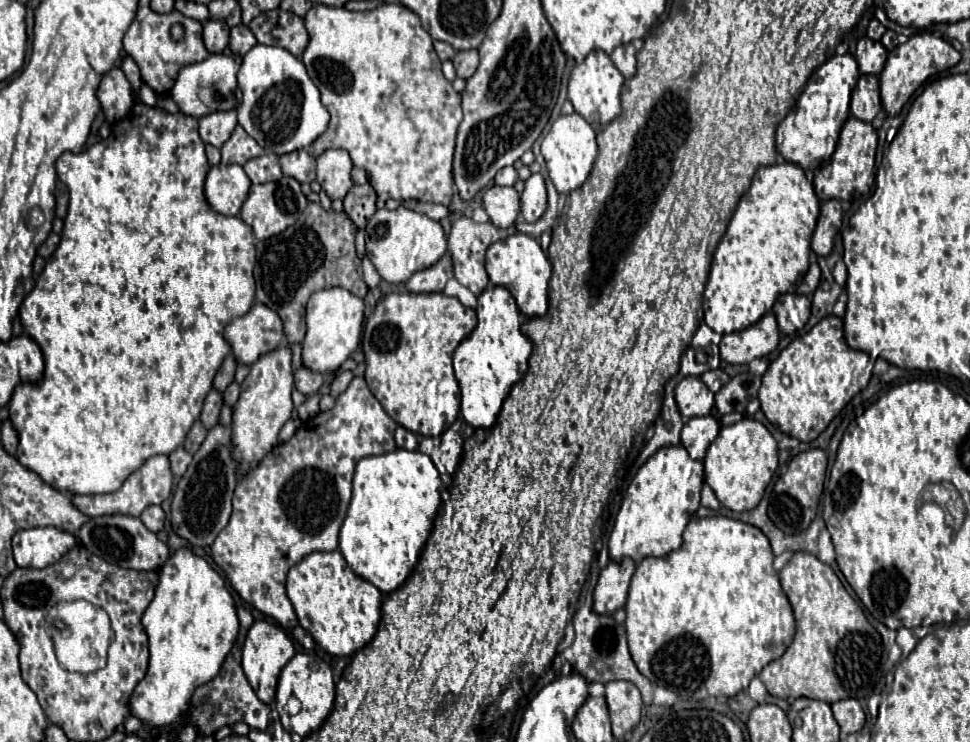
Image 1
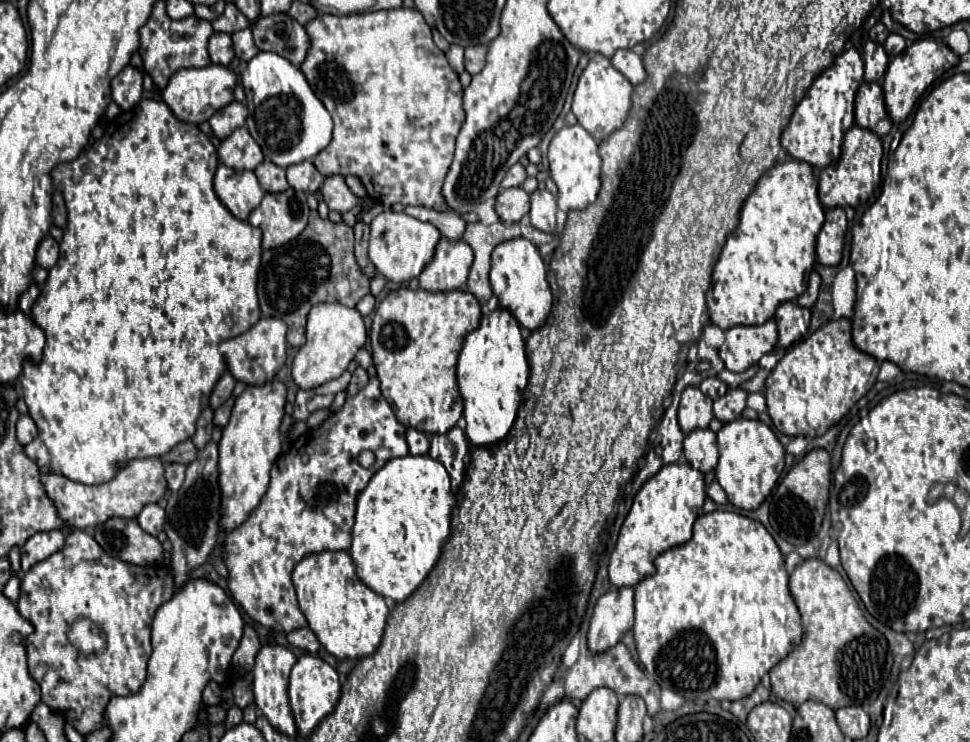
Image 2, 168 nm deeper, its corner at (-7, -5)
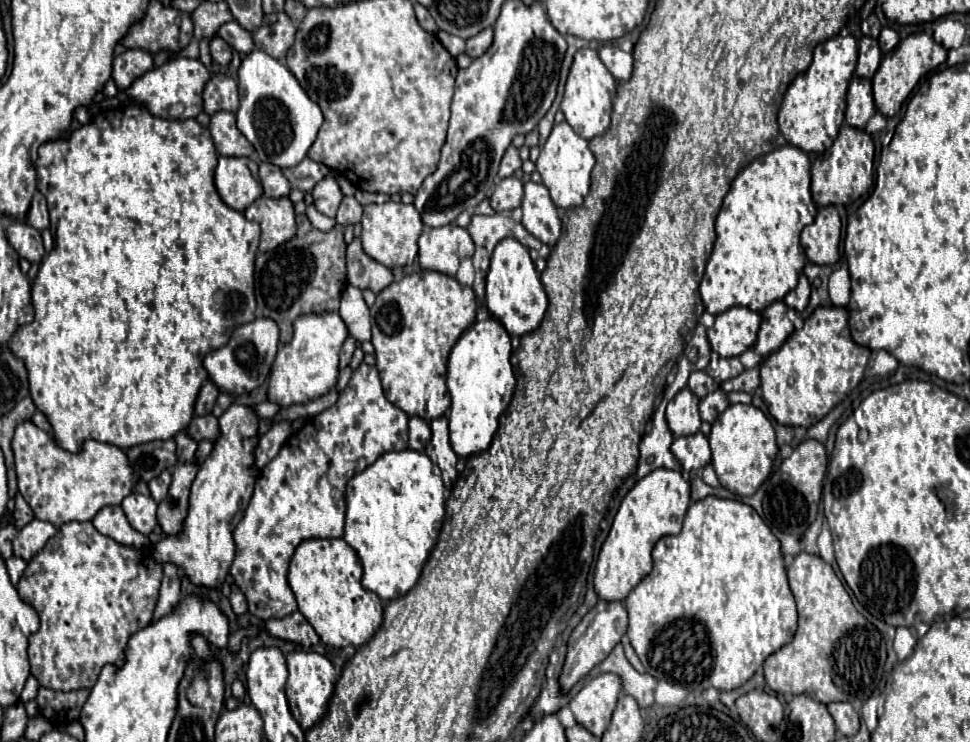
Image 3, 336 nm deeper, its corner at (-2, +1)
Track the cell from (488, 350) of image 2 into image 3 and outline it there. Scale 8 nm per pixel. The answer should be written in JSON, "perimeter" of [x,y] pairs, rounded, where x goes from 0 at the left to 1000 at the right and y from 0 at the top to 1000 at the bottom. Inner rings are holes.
{"perimeter":[[[510,427],[490,433],[465,470],[461,489],[461,522],[465,530],[463,581],[465,602],[473,616],[496,611],[506,600],[514,562],[523,551],[533,516],[525,484],[527,454]]]}

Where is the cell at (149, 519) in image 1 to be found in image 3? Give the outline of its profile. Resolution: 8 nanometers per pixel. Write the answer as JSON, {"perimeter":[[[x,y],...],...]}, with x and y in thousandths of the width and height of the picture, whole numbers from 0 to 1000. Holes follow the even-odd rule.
{"perimeter":[[[135,664],[125,678],[125,686],[129,689],[135,710],[141,713],[143,718],[154,721],[160,713],[160,708],[162,708],[162,699],[160,699],[162,678],[158,670],[145,667],[145,664]]]}

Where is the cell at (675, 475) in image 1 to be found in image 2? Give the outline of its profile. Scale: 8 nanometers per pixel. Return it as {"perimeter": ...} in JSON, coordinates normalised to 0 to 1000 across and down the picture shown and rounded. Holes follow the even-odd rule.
{"perimeter":[[[693,624],[682,629],[672,646],[668,646],[656,664],[649,691],[645,694],[637,732],[629,748],[627,780],[631,791],[656,791],[664,778],[672,775],[674,753],[691,737],[703,735],[713,724],[713,708],[724,691],[728,673],[726,640],[713,632],[709,624]]]}

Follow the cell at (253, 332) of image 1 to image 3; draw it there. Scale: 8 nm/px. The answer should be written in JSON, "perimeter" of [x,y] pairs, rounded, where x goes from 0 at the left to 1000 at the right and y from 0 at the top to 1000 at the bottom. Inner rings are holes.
{"perimeter":[[[265,427],[263,433],[244,441],[230,468],[215,473],[213,481],[209,484],[209,495],[213,497],[222,519],[226,519],[228,527],[251,532],[273,516],[286,478],[286,462],[288,462],[286,435],[275,427]]]}

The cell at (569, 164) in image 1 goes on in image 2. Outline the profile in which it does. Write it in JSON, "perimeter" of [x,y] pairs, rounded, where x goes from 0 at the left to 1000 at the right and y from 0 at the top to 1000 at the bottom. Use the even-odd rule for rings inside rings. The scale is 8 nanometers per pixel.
{"perimeter":[[[600,168],[579,171],[567,198],[565,198],[565,217],[567,217],[567,239],[575,252],[575,282],[590,284],[602,282],[614,271],[619,257],[619,209],[616,193],[608,185],[608,179]]]}

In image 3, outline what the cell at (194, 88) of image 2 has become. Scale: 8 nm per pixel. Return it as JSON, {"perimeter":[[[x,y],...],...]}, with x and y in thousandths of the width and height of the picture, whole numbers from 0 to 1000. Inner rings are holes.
{"perimeter":[[[182,77],[178,82],[168,85],[162,93],[152,96],[147,104],[143,104],[131,120],[131,128],[135,128],[137,136],[152,142],[152,147],[156,147],[156,152],[160,152],[160,158],[168,158],[168,160],[174,160],[176,142],[189,139],[191,152],[187,155],[187,160],[195,160],[195,158],[203,158],[209,150],[209,123],[211,123],[211,115],[215,106],[218,106],[218,98],[211,93],[211,88],[205,80]]]}

